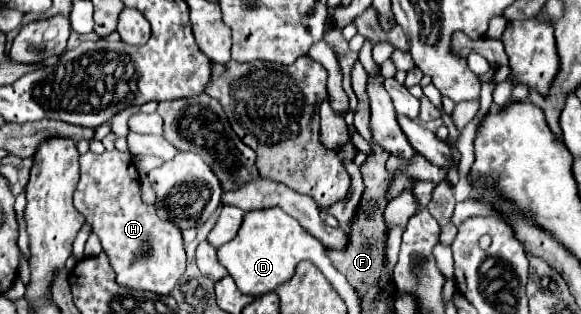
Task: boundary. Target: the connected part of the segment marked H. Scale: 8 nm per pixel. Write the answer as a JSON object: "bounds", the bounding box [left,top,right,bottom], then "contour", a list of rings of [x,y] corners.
{"bounds":[73,152,185,296],"contour":[[[103,152],[81,154],[81,180],[75,190],[73,204],[97,232],[105,254],[109,256],[115,280],[121,286],[155,292],[167,296],[179,276],[185,272],[185,242],[181,228],[161,220],[153,204],[141,200],[139,172],[133,166],[131,152]]]}

